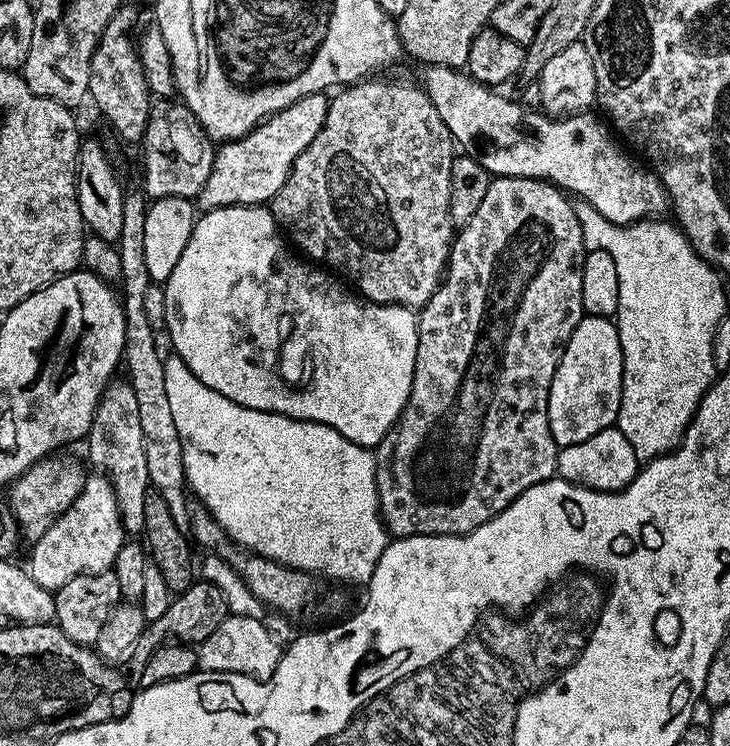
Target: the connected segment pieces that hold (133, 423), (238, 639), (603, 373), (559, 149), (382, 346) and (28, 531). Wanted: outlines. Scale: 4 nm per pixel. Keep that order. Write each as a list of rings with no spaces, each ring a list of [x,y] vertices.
[[[116,378],[109,383],[100,396],[96,413],[92,415],[92,425],[86,437],[88,444],[87,463],[93,464],[97,473],[108,477],[118,502],[120,520],[124,523],[125,533],[140,534],[144,531],[142,522],[142,506],[146,503],[146,494],[150,491],[148,471],[146,470],[146,450],[142,450],[142,425],[138,419],[138,398],[134,398],[134,390],[127,379]]]
[[[229,615],[196,648],[196,663],[201,672],[233,672],[262,681],[271,678],[282,655],[282,644],[268,633],[268,628],[255,616]]]
[[[583,316],[574,334],[570,334],[570,342],[564,347],[550,386],[548,417],[550,434],[554,434],[557,449],[586,442],[586,438],[594,438],[594,434],[616,424],[616,416],[620,413],[623,369],[620,331],[615,323],[606,316]]]
[[[437,64],[425,67],[423,71],[422,87],[427,92],[430,102],[434,102],[438,114],[442,114],[442,122],[446,122],[453,141],[459,147],[461,144],[464,147],[461,149],[475,158],[486,171],[492,173],[493,177],[533,176],[535,180],[547,180],[565,193],[582,198],[590,206],[594,206],[594,210],[598,210],[602,218],[615,224],[634,224],[638,220],[656,218],[664,214],[664,211],[669,211],[668,193],[664,191],[660,179],[639,159],[631,160],[616,145],[617,137],[607,127],[604,129],[592,114],[553,118],[535,107],[523,108],[522,105],[499,96],[496,93],[499,91],[493,90],[489,85],[479,84],[467,71],[443,68]]]
[[[233,204],[231,208],[205,211],[196,221],[190,234],[190,242],[186,242],[186,250],[182,250],[178,266],[174,266],[174,274],[170,274],[170,278],[163,281],[162,287],[166,298],[164,328],[172,339],[171,351],[180,356],[188,369],[199,380],[206,382],[206,386],[210,386],[210,390],[218,390],[218,394],[242,406],[263,412],[276,412],[280,416],[289,416],[295,420],[313,420],[316,424],[325,424],[338,430],[340,436],[350,438],[350,442],[370,449],[375,449],[376,445],[382,442],[382,438],[391,430],[396,419],[400,417],[400,411],[406,406],[414,378],[414,362],[418,354],[420,335],[417,313],[413,309],[403,308],[400,304],[374,304],[371,300],[363,299],[355,291],[345,287],[331,271],[305,262],[286,243],[280,225],[267,207]]]
[[[53,454],[30,466],[7,489],[6,499],[12,516],[20,527],[20,535],[25,541],[35,542],[50,530],[50,526],[76,501],[86,479],[85,465],[72,456]]]

